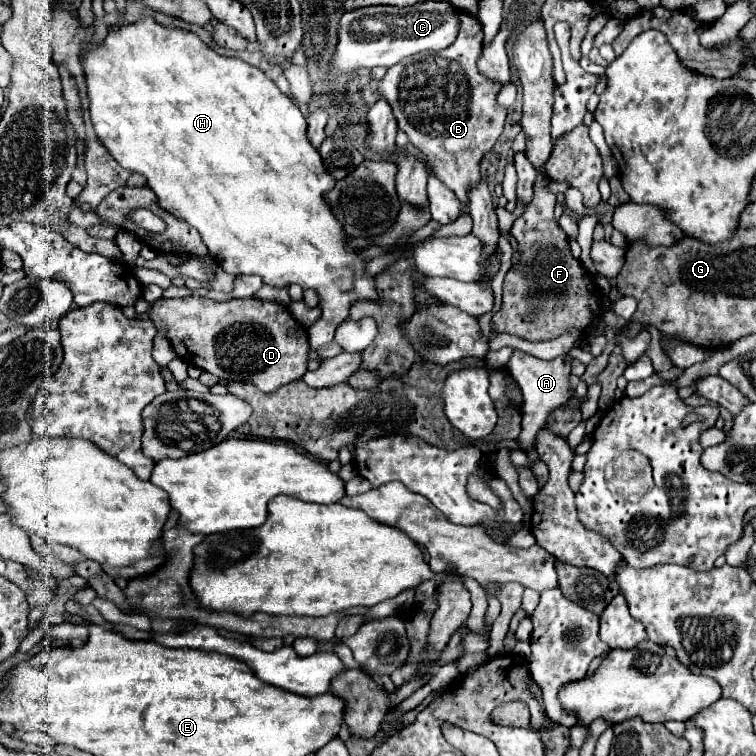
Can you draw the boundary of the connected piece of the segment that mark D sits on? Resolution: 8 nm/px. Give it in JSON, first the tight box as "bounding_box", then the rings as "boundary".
{"bounding_box":[148,297,308,393],"boundary":[[[184,297],[184,299],[160,299],[148,311],[156,329],[168,331],[168,339],[180,359],[192,363],[208,373],[220,377],[220,381],[246,381],[264,393],[272,393],[278,387],[300,379],[306,373],[308,363],[308,335],[290,315],[290,311],[274,301],[260,299],[230,299],[224,303],[212,301],[208,297]]]}

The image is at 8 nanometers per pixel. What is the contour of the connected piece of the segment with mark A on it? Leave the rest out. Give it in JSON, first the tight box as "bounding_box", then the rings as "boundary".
{"bounding_box":[508,351,574,451],"boundary":[[[514,351],[512,359],[508,361],[508,373],[518,381],[520,389],[522,389],[522,433],[518,437],[518,441],[524,445],[524,451],[530,451],[536,439],[536,433],[542,429],[548,411],[552,411],[554,407],[562,407],[566,401],[570,401],[574,397],[572,393],[572,385],[570,385],[570,367],[566,367],[566,357],[556,357],[552,361],[542,361],[536,359],[528,353],[522,351]]]}

